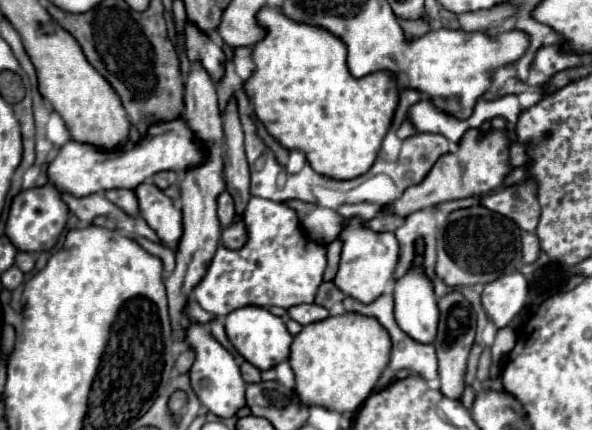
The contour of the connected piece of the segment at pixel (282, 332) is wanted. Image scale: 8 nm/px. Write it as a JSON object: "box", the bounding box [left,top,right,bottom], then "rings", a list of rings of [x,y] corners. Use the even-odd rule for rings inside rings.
{"box":[225,307,291,371],"rings":[[[243,307],[235,309],[225,319],[225,331],[231,341],[231,345],[239,351],[241,357],[245,357],[251,365],[255,365],[261,371],[273,369],[277,363],[289,359],[289,347],[291,347],[291,333],[285,327],[285,321],[281,317],[271,315],[263,307]]]}

